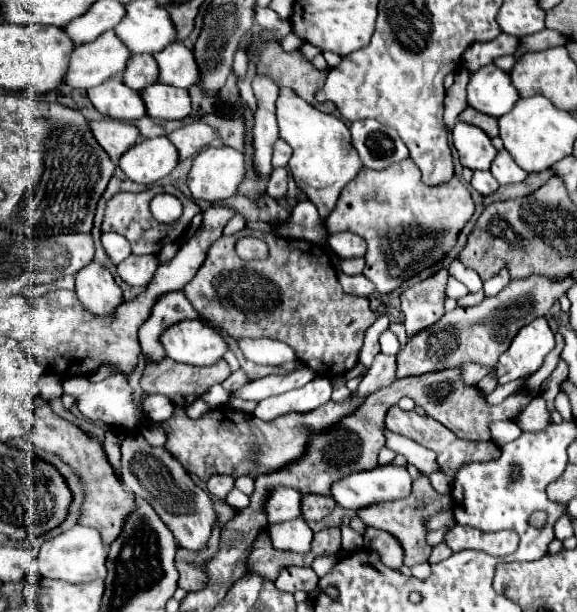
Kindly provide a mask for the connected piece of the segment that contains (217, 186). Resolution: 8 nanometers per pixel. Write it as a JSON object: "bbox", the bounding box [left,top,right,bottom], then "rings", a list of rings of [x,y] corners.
{"bbox":[187,147,243,203],"rings":[[[205,147],[193,159],[187,185],[195,199],[219,203],[237,193],[243,173],[243,153],[237,153],[229,147]]]}

